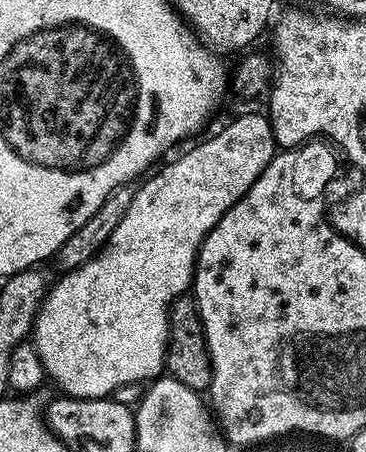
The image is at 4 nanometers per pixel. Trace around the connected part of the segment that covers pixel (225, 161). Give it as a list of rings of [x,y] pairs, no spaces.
[[[247,111],[244,115],[237,116],[232,123],[225,124],[216,135],[211,135],[208,139],[202,139],[200,138],[198,140],[200,143],[196,147],[189,148],[180,159],[175,159],[172,163],[164,162],[154,174],[147,177],[152,177],[152,179],[144,178],[138,184],[129,209],[125,209],[125,217],[121,217],[117,229],[113,229],[113,235],[109,237],[107,244],[96,253],[94,259],[91,259],[85,265],[81,265],[75,271],[60,274],[58,276],[60,279],[56,283],[54,280],[50,284],[47,296],[43,298],[43,304],[39,306],[39,312],[35,318],[33,342],[37,353],[41,357],[44,376],[50,382],[52,379],[63,390],[60,392],[64,396],[73,399],[106,399],[119,393],[115,391],[121,390],[122,387],[131,387],[134,383],[147,385],[164,374],[167,365],[167,338],[169,337],[169,317],[167,313],[171,310],[175,299],[180,299],[181,296],[188,294],[192,290],[195,282],[195,262],[207,232],[217,225],[217,221],[221,221],[221,217],[225,217],[225,213],[229,213],[229,209],[233,209],[233,205],[237,205],[237,201],[241,201],[241,197],[245,197],[245,193],[249,193],[253,181],[257,181],[257,177],[261,177],[265,165],[269,165],[271,158],[277,154],[277,144],[273,137],[271,121],[266,114],[260,112],[258,115],[255,111]]]

